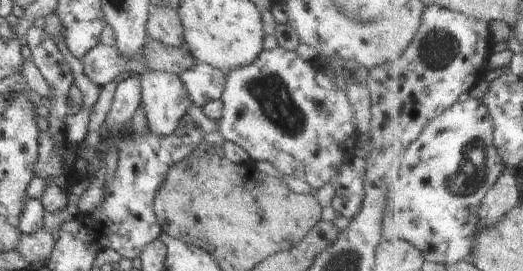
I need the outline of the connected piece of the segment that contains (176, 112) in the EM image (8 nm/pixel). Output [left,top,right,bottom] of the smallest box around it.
[141,71,193,136]

